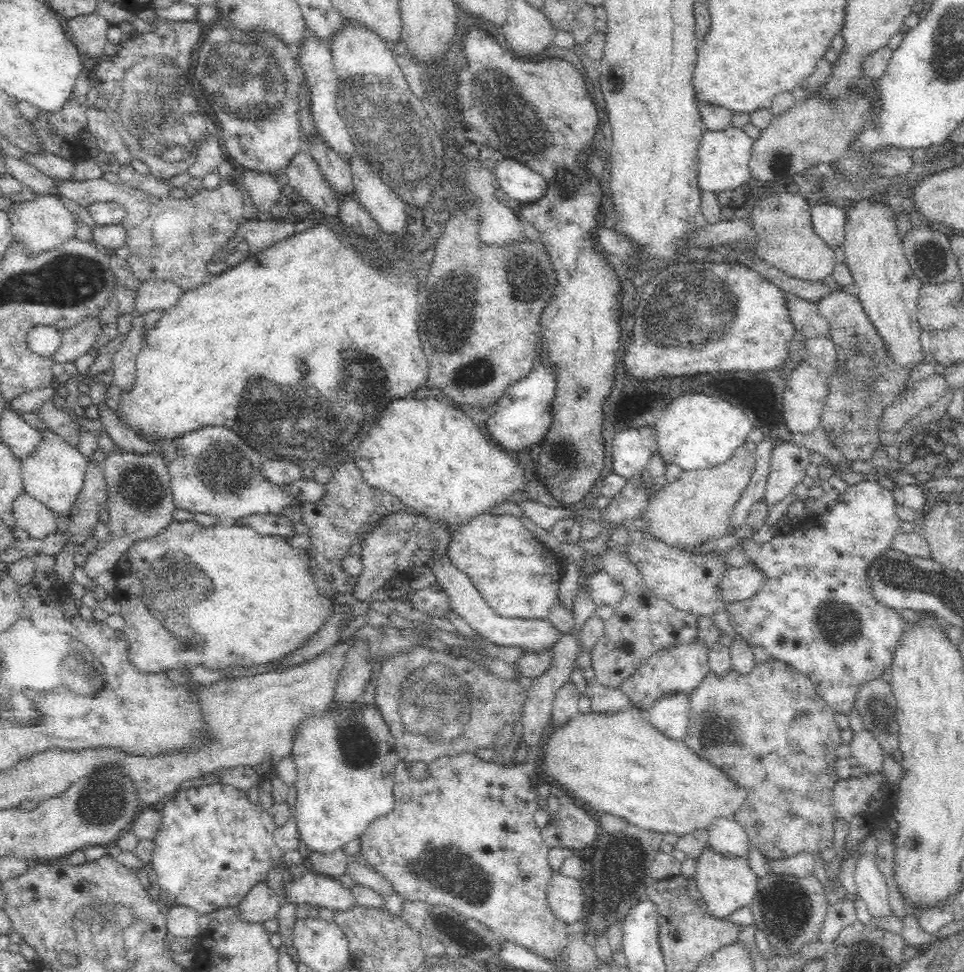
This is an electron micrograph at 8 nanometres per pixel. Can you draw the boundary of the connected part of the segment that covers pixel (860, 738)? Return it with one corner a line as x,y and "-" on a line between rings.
865,727
853,734
850,743
851,756
854,757
861,768
870,772
880,772
884,753
878,740

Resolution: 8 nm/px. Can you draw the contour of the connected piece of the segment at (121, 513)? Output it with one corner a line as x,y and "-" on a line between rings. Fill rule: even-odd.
119,449
119,451
108,454
101,465
103,466
108,492
104,506
109,518
107,522
108,536
99,541
96,549
94,552
90,552
83,566
87,576
95,579
105,570
114,571
119,556
126,552
130,545
147,538
154,538
154,536
160,534
175,520
172,512
177,508
171,487
171,476
164,460
148,453
140,455

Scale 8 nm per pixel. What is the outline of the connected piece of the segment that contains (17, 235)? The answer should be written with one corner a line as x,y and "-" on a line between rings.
36,194
32,200
16,201
4,210
8,219
11,241
19,246
26,258
36,258
54,250
68,238
75,236
73,212
65,208
57,195

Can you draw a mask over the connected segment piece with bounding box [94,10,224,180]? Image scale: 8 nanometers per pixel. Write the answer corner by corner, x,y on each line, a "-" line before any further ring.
153,10
145,11
143,16
150,30
134,32
120,43
116,55
104,57
94,72
94,86
99,96
106,98
105,110
131,156
148,164
150,178
165,180
187,172
195,161
198,141
206,134
217,134
218,122
206,128
201,115
202,108
211,106
195,78
194,68
207,31
224,19
218,17
210,24
170,21

